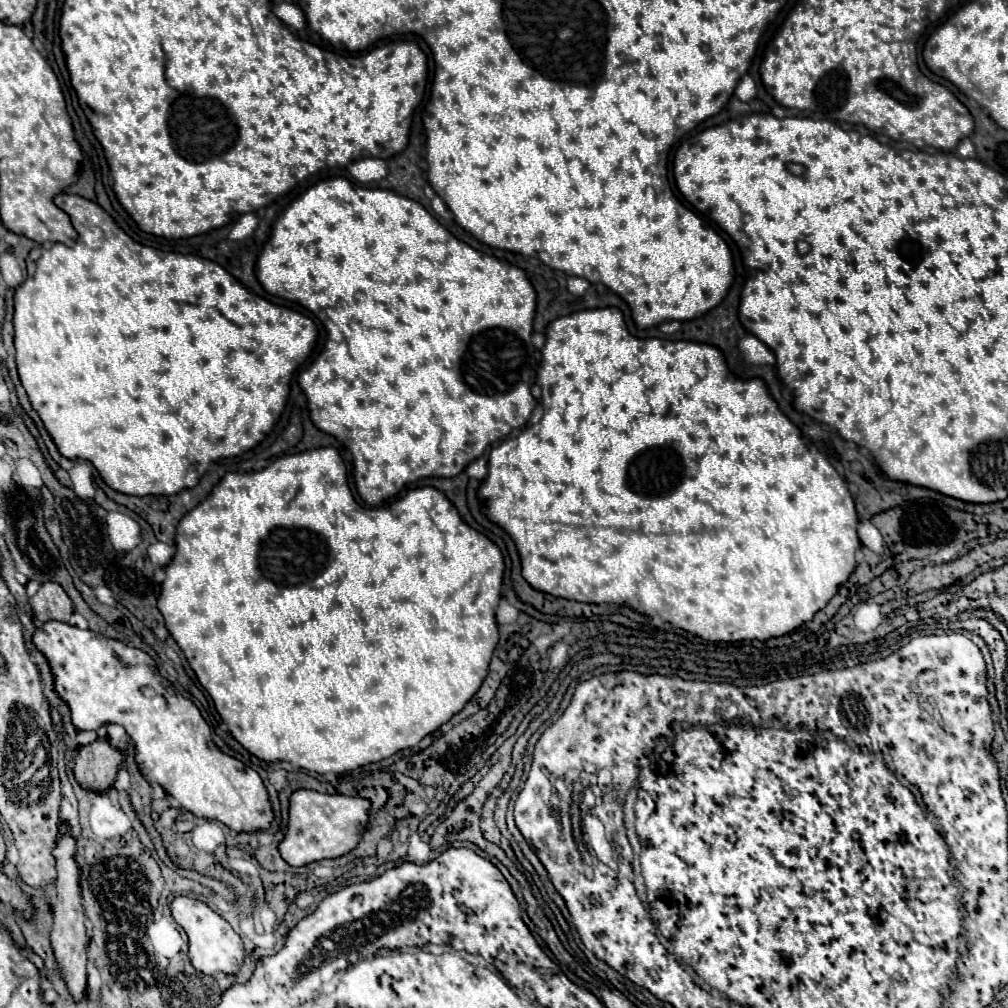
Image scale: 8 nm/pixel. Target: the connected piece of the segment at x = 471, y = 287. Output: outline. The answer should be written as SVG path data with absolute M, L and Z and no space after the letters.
M338 176L338 178L332 178L332 180L324 180L316 186L312 186L310 190L306 190L298 200L294 200L290 204L288 210L284 210L284 214L276 220L274 228L272 228L272 236L270 240L264 244L264 250L258 258L258 264L256 264L256 274L258 274L258 280L262 282L262 286L270 292L270 294L276 294L276 296L282 296L286 300L294 300L294 302L300 302L302 306L306 306L310 312L314 312L318 316L318 320L324 324L326 328L326 334L328 334L328 340L326 340L326 350L320 352L320 356L312 362L312 366L308 366L300 378L298 378L298 384L302 386L306 398L308 398L308 408L310 408L310 418L312 422L316 424L316 428L324 430L326 434L332 434L336 436L342 444L346 444L354 456L354 482L356 482L356 490L360 494L360 498L368 504L368 506L380 506L382 502L386 502L388 498L396 496L402 486L410 484L410 482L416 482L418 478L426 478L426 476L444 476L444 478L452 478L452 476L458 476L472 460L476 460L478 456L482 456L482 452L496 440L508 436L512 430L518 430L522 426L526 426L534 406L536 406L536 400L530 392L530 376L534 376L536 372L536 364L540 364L540 354L536 352L536 348L532 346L532 324L534 324L534 314L536 314L536 290L532 286L532 282L528 280L526 272L506 260L500 260L500 258L492 258L488 254L482 254L478 250L474 250L472 246L468 246L466 242L458 240L456 236L452 236L434 216L430 216L422 204L406 198L406 196L400 196L392 190L382 190L382 188L362 188L358 186L356 182L352 182L350 178L344 178L344 176Z

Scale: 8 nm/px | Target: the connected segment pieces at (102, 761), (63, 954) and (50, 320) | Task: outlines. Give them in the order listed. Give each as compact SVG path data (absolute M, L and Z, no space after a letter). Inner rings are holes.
M96 740L88 746L82 746L74 758L76 782L88 792L108 790L116 780L122 760L122 752L108 742Z
M58 824L58 838L56 838L56 846L52 850L52 856L56 860L56 870L58 870L58 878L56 878L56 886L58 886L58 902L54 906L54 926L52 926L52 948L56 954L56 960L64 972L64 980L70 988L70 994L74 996L74 1000L82 1000L84 998L84 990L86 990L86 948L88 948L88 934L86 934L86 916L84 916L84 908L82 908L82 894L80 894L80 868L74 860L76 856L76 840L68 834L68 826L66 824Z
M66 192L58 194L54 202L58 208L68 212L78 232L78 240L72 248L66 244L52 244L48 249L43 246L32 249L26 258L26 280L16 288L14 294L16 366L28 398L44 420L44 426L56 442L60 454L66 458L92 460L104 482L114 490L132 496L162 496L194 488L212 462L220 458L234 458L252 450L276 426L290 394L292 374L310 356L318 338L318 326L312 318L292 308L288 310L286 306L272 304L266 298L248 292L228 270L212 260L192 254L162 252L132 240L96 202Z

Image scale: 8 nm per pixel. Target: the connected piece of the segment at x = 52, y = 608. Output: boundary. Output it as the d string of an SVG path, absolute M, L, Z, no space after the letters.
M44 582L40 590L30 598L30 606L34 610L36 620L40 622L48 620L68 622L74 612L72 600L58 582Z

